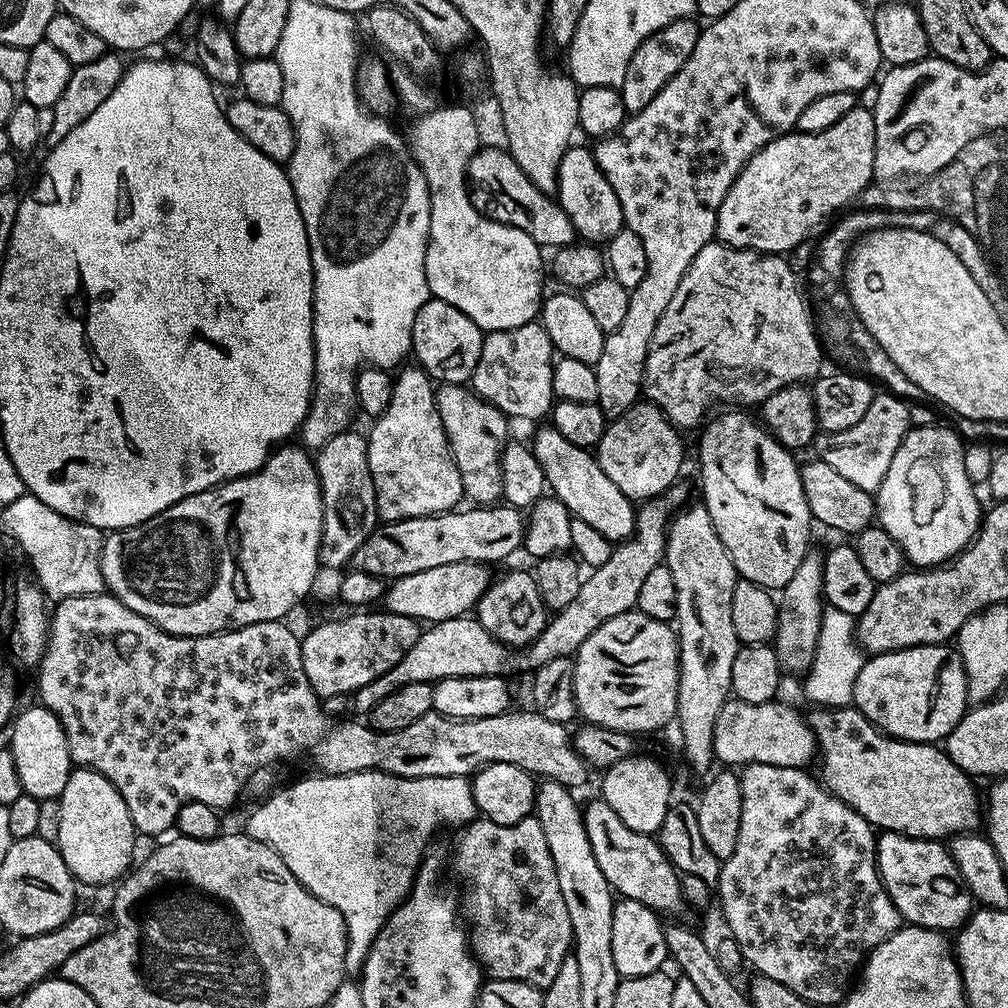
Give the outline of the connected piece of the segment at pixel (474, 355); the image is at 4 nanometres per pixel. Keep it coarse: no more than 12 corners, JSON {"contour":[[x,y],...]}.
{"contour":[[430,298],[412,327],[415,363],[440,384],[467,385],[485,333]]}

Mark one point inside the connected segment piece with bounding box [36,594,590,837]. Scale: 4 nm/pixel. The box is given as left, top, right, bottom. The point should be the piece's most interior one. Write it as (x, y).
(168, 720)

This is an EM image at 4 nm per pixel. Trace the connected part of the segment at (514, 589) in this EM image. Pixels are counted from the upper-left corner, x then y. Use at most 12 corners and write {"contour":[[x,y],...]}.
{"contour":[[531,571],[493,579],[474,618],[515,650],[550,613]]}

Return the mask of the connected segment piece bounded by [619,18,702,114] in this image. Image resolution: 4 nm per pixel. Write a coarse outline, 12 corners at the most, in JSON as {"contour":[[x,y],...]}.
{"contour":[[670,22],[634,50],[619,86],[629,114],[686,66],[702,31]]}

